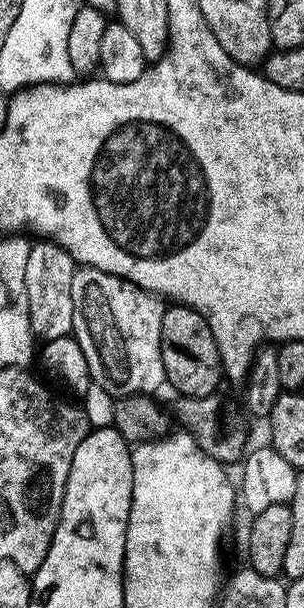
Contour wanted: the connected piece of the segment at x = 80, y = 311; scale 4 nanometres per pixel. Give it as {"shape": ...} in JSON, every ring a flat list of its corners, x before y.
{"shape":[[79,266,72,277,72,336,83,350,90,377,109,395,150,395,166,383,164,361,160,353,160,329,166,312,163,300,119,275,104,273,95,267]]}

